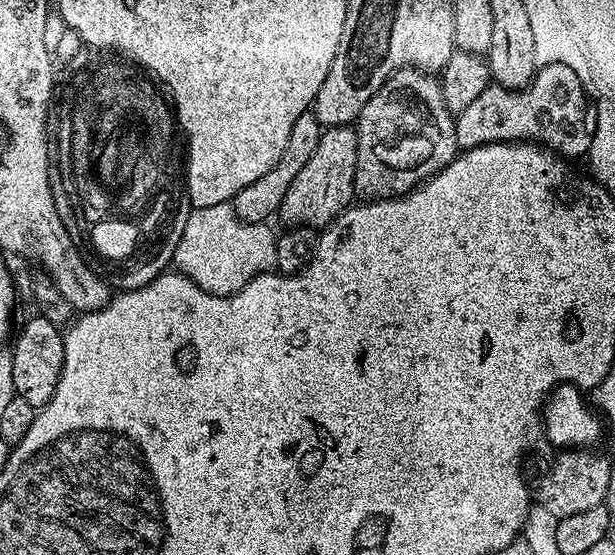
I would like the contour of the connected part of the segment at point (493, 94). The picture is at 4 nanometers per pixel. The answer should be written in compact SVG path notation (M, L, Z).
M563 63L539 65L526 89L487 85L465 111L455 117L455 143L460 150L501 141L529 141L564 159L586 158L591 152L595 114L576 71Z

